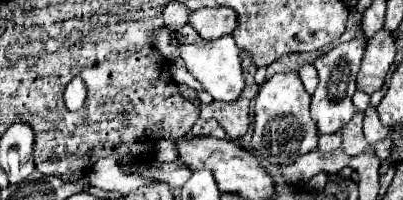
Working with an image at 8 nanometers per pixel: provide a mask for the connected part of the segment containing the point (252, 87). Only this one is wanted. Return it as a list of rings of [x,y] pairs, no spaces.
[[[245,69],[247,87],[239,101],[235,103],[211,103],[201,105],[201,117],[213,117],[225,129],[229,139],[241,139],[249,129],[249,103],[257,95],[257,83],[253,81],[253,73]]]

